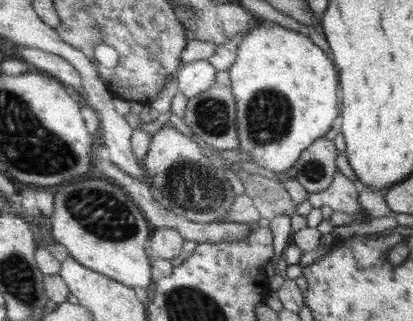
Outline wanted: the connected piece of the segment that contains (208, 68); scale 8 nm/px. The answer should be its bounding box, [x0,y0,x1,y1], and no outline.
[176,60,216,97]

